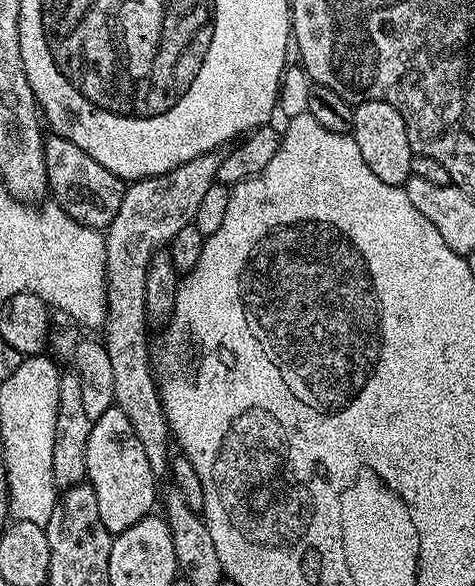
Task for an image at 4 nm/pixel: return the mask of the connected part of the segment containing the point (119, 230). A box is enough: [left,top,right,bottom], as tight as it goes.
[102,152,220,478]

